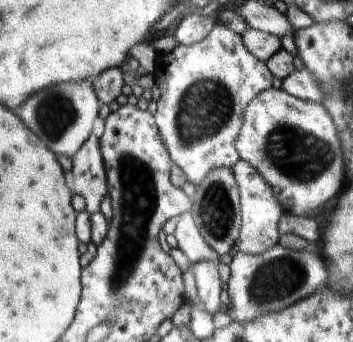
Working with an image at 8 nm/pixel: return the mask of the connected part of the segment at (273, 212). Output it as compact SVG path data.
M245 159L237 161L237 167L233 167L233 175L237 177L237 185L241 189L241 209L243 209L243 227L241 227L241 235L237 239L237 249L241 253L249 253L249 255L261 255L265 251L269 251L273 245L281 243L281 231L279 231L279 223L281 217L287 213L283 203L279 201L277 193L273 191L273 187L267 183L267 179Z

